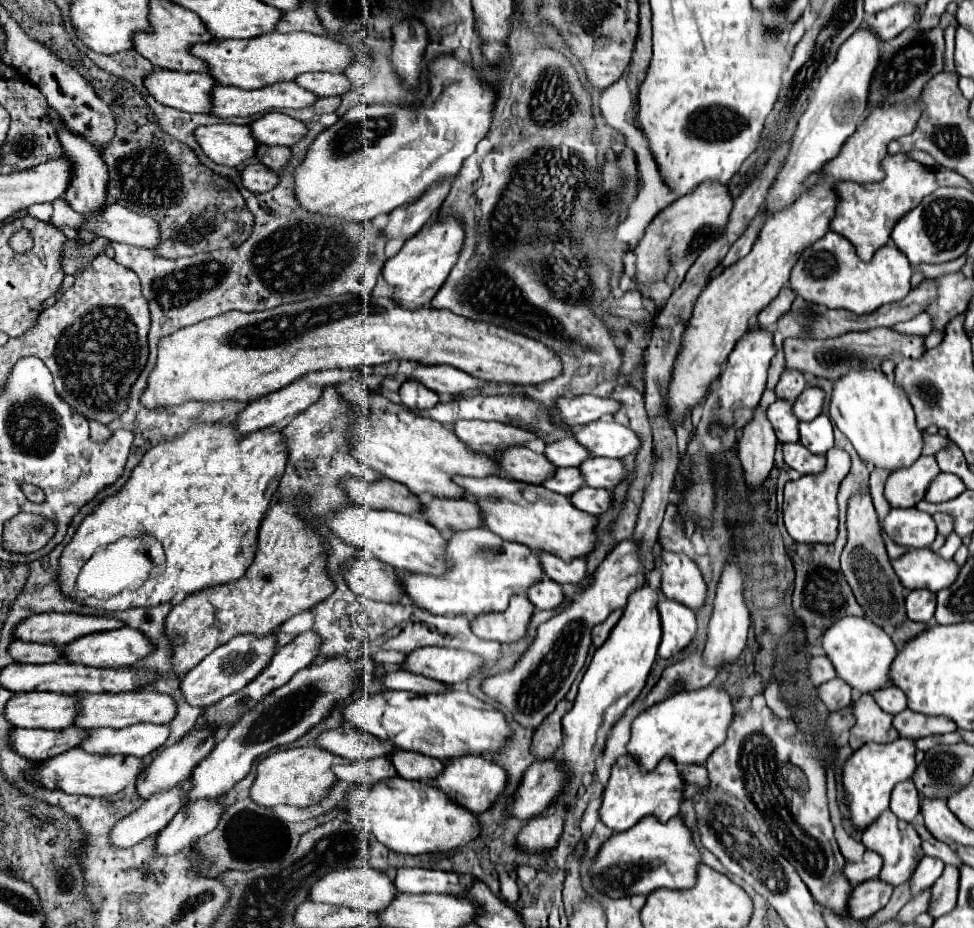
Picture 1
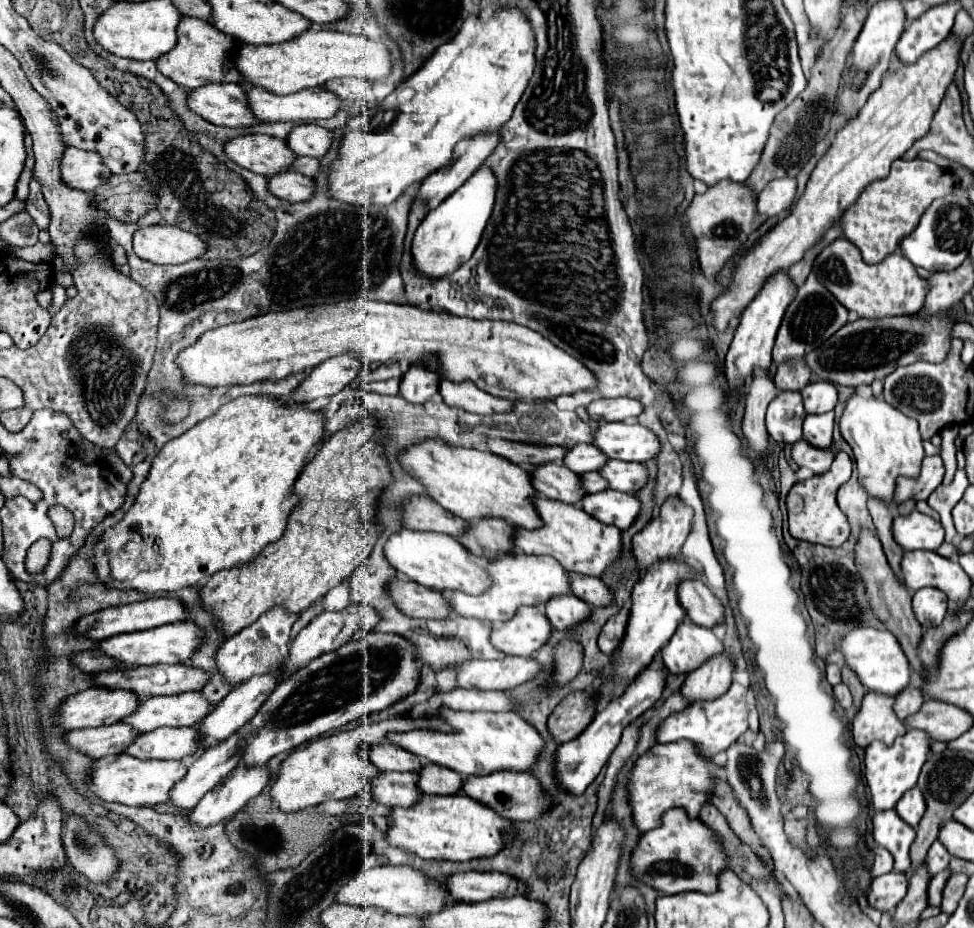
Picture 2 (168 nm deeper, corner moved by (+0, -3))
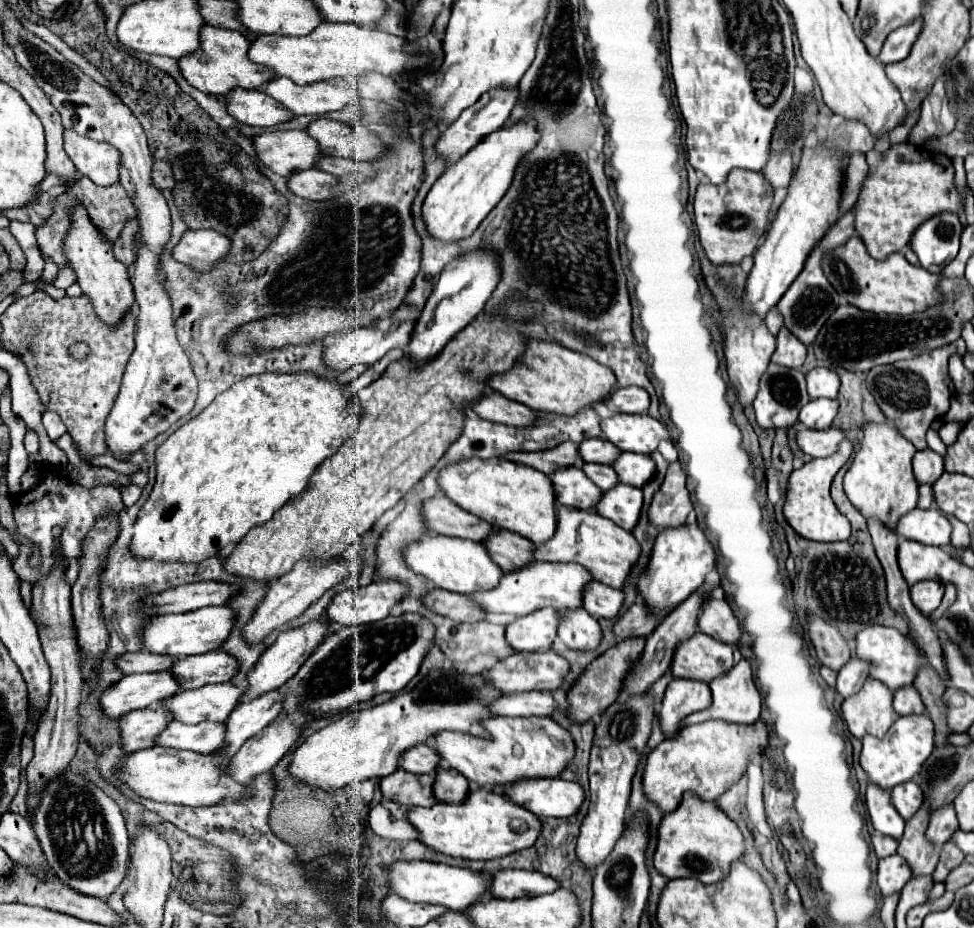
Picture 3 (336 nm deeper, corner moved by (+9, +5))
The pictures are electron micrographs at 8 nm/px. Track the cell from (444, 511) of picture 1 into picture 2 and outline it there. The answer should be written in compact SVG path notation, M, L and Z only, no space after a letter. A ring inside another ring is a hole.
M483 517L481 521L471 521L469 529L457 539L475 557L493 557L499 551L513 551L513 531L503 519Z

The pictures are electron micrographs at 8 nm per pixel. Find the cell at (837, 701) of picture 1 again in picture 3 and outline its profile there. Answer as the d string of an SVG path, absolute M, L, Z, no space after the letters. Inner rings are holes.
M854 655L854 657L838 671L836 691L846 699L846 697L858 693L866 679L868 679L868 661Z

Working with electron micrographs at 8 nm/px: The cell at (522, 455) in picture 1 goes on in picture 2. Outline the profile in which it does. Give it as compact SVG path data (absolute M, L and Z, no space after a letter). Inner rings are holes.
M543 463L543 465L535 465L529 473L531 473L531 483L541 497L549 497L573 505L579 503L583 497L579 475L567 471L565 465Z

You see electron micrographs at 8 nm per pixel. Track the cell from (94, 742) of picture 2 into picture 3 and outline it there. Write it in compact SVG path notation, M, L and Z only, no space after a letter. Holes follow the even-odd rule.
M148 707L140 711L130 711L124 717L120 717L120 729L122 729L122 745L128 753L148 749L156 745L156 735L168 727L172 721L172 715L164 711L164 707Z

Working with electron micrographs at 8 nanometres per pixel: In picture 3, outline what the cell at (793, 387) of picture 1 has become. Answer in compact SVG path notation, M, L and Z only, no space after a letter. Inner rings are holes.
M782 327L778 333L778 347L772 355L772 361L778 365L800 369L804 359L806 359L804 343L800 343L800 339L796 339L796 335L788 335L788 331L784 331L784 327Z

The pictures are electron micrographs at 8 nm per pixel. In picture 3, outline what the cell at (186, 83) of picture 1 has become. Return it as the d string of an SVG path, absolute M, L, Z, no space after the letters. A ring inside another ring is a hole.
M234 89L226 95L228 113L244 125L254 127L274 127L290 121L294 115L276 99L264 95L262 91L242 91Z

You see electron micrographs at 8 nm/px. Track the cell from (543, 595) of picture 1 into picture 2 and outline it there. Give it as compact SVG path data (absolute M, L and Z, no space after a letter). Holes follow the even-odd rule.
M571 593L557 595L545 603L545 615L557 629L567 629L589 617L589 605Z

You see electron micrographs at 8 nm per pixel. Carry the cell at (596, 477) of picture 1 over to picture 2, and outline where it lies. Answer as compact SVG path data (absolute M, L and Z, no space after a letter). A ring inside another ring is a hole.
M607 461L599 473L609 483L609 489L623 493L635 493L647 483L647 469L643 467L643 463Z

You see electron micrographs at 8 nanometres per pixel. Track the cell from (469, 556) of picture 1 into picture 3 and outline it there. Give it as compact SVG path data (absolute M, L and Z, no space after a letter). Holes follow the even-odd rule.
M536 561L524 569L506 573L496 589L474 593L472 599L488 613L512 613L516 617L528 615L544 607L552 607L558 611L580 609L588 581L594 581L592 573L580 567L580 563L540 563Z

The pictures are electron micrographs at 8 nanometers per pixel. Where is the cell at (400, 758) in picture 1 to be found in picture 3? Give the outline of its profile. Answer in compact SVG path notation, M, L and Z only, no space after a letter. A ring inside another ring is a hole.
M452 769L436 771L436 783L434 783L436 801L464 803L466 795L468 795L468 779L464 779L464 775Z

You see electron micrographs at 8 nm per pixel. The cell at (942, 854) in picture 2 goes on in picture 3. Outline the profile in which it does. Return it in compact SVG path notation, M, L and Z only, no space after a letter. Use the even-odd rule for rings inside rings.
M952 803L936 809L932 813L932 819L930 819L930 825L928 825L928 839L934 843L934 845L944 845L952 835L954 831L958 829L958 823L956 823L956 811L952 807Z

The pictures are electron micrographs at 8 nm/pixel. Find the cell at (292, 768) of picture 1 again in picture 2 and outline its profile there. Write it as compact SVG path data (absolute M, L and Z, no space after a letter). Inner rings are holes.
M397 717L387 719L379 723L361 725L355 731L341 731L329 737L321 737L317 741L311 741L303 749L295 749L279 767L279 775L275 777L271 785L271 799L281 807L281 811L291 813L307 807L315 807L329 799L349 799L357 795L361 789L369 787L369 781L377 775L377 769L373 763L359 755L359 747L369 747L373 743L385 741L385 735L389 731L411 731L417 727L431 727L439 731L449 731L449 727L441 719L421 719L413 721L411 717Z

